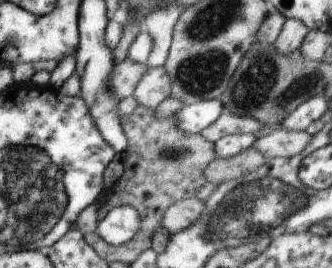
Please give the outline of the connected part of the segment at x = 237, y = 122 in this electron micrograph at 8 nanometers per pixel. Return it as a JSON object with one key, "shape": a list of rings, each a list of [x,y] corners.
{"shape":[[[224,110],[213,124],[202,130],[201,136],[204,140],[215,144],[224,136],[246,133],[254,135],[263,127],[264,124],[258,122],[255,117],[237,116]]]}

